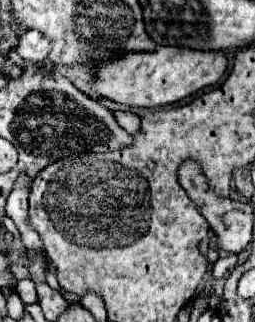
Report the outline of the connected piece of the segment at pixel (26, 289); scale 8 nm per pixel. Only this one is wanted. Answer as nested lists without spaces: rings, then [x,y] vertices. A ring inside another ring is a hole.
[[[24,278],[16,284],[16,294],[20,296],[20,300],[24,304],[34,304],[38,298],[36,298],[36,288],[34,288],[34,282],[30,278]]]

